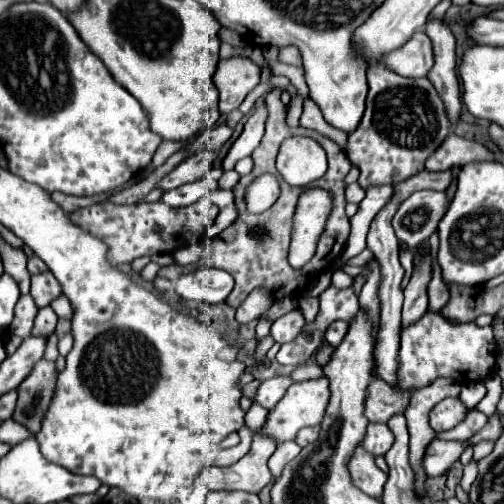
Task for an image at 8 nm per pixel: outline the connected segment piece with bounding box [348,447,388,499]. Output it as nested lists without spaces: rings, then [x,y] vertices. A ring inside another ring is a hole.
[[[358,447],[356,455],[348,463],[348,471],[352,475],[352,483],[360,491],[364,491],[370,497],[380,499],[380,495],[384,493],[384,479],[388,475],[376,467],[372,455],[368,455],[362,447]]]

